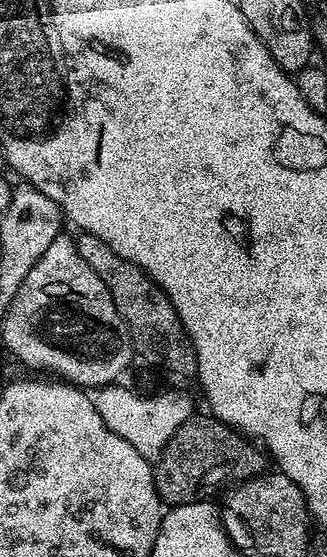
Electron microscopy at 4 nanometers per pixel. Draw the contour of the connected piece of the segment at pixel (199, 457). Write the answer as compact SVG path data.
M202 412L191 417L183 423L171 436L171 440L163 448L163 452L157 455L153 466L153 483L157 489L157 495L161 497L166 507L182 506L192 502L204 502L212 499L216 490L224 491L238 482L245 482L249 478L256 478L258 474L266 473L267 454L256 441L245 437L239 430L228 426L226 422Z

